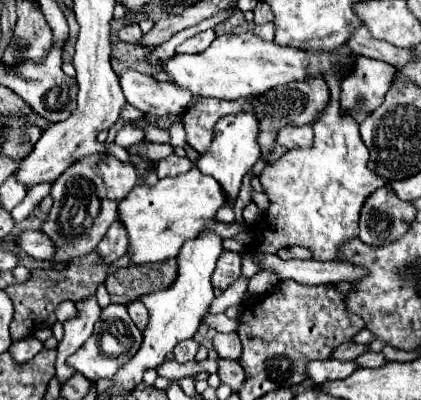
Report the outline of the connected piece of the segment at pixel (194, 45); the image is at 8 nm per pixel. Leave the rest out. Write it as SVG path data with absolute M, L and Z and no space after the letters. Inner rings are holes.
M214 29L202 31L202 33L186 39L182 45L178 45L176 53L200 53L200 51L206 51L214 39L216 39Z

